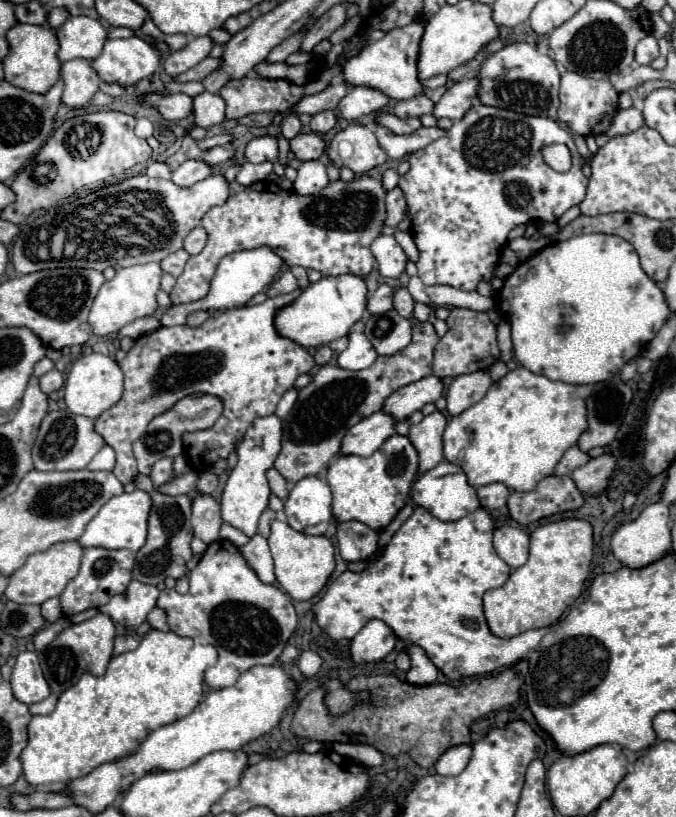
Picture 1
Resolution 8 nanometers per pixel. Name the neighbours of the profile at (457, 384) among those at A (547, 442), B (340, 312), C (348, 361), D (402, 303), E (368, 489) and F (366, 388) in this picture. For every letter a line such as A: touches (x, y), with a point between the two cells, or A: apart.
A: touches (474, 403)
B: apart
C: apart
D: apart
E: apart
F: apart

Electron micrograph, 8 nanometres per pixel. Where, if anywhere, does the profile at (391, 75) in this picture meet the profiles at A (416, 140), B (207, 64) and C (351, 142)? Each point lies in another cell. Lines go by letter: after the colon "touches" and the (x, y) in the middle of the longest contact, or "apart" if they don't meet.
A: apart
B: apart
C: apart

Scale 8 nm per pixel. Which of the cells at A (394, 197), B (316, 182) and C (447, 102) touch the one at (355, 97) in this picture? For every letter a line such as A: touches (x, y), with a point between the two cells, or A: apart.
A: apart
B: apart
C: apart

